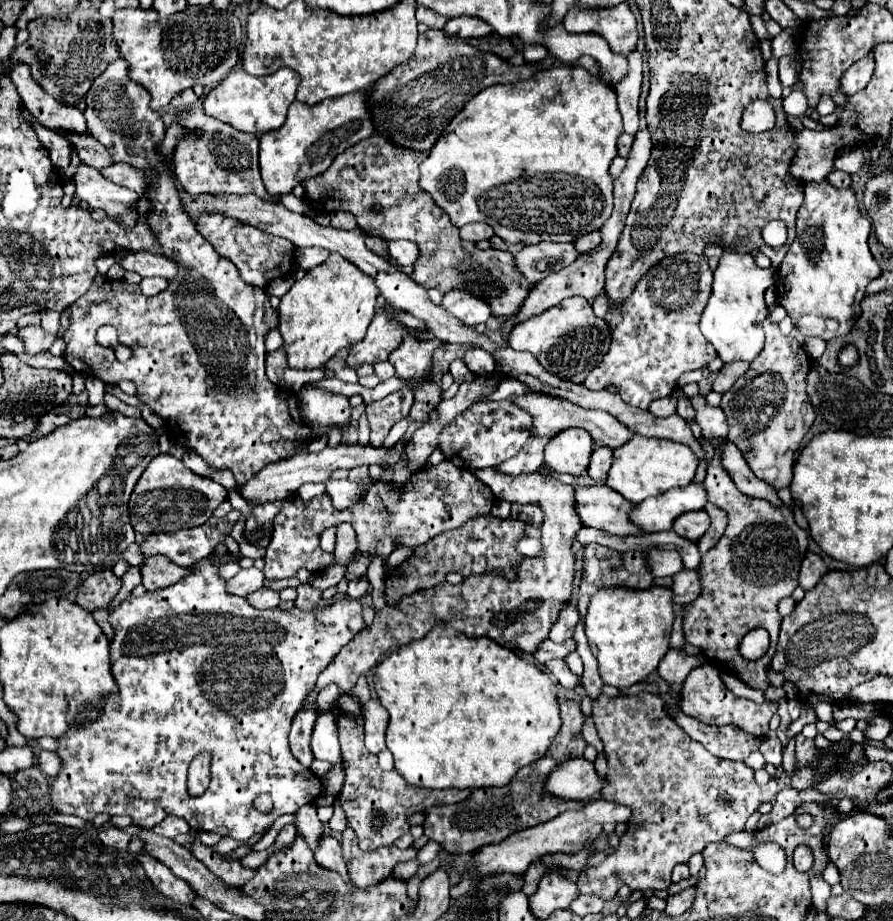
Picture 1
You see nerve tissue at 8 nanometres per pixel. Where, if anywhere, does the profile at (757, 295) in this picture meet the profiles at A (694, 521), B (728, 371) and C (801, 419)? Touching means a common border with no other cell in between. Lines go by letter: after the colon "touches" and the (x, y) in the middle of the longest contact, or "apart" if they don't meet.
A: apart
B: touches (738, 360)
C: touches (764, 340)

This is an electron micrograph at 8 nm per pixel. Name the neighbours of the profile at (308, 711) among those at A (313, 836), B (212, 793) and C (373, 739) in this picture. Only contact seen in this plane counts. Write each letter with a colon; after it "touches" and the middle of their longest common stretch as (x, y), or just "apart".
A: apart
B: touches (288, 739)
C: apart

